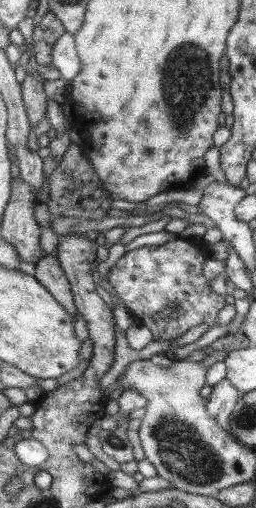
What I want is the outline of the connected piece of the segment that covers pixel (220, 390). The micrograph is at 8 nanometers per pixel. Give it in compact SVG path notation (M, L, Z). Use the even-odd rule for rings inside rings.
M222 378L212 387L211 393L207 396L206 412L222 426L224 430L228 428L228 419L230 413L237 407L236 399L239 398L240 392L226 380Z

